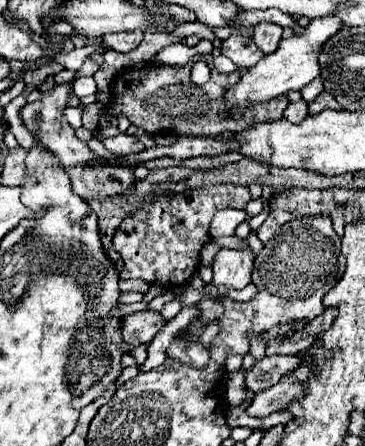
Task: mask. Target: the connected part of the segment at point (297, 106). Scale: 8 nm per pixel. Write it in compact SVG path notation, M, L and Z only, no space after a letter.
M303 100L301 102L295 102L295 104L289 104L285 108L283 118L287 118L289 122L295 122L295 124L303 122L303 118L307 118L307 104Z

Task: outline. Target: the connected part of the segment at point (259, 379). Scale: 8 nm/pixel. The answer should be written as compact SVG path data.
M265 356L245 372L245 388L251 392L267 390L269 386L275 386L281 376L295 370L299 364L301 362L297 356Z

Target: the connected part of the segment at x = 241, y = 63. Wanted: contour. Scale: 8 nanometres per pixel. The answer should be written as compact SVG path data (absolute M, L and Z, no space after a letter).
M229 36L227 40L223 40L221 54L227 56L241 70L255 66L265 56L259 50L259 46L255 46L253 38L245 38L245 36Z

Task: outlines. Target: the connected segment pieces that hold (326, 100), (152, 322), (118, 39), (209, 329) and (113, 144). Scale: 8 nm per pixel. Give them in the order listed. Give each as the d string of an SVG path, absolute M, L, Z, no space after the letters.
M321 92L313 102L309 102L309 114L319 114L319 112L323 112L325 108L341 108L341 106L339 106L337 100L335 100L331 94L327 94L327 92Z
M153 310L135 312L135 314L123 318L123 340L131 348L135 348L137 344L151 342L155 338L155 334L165 328L165 324L167 324L167 320L163 318L161 312L153 312Z
M133 30L133 32L119 32L119 34L107 34L103 36L103 42L115 50L115 52L131 52L135 50L143 40L143 32L141 30Z
M214 322L210 325L208 325L205 330L203 331L203 334L201 334L199 341L206 347L208 348L215 338L215 336L218 334L220 331L220 324L219 322Z
M119 134L119 136L115 136L115 138L105 138L105 140L101 140L103 142L103 146L109 150L109 152L113 152L113 154L135 154L135 152L141 152L145 146L137 140L137 138L133 138L133 136L127 136L127 134Z

